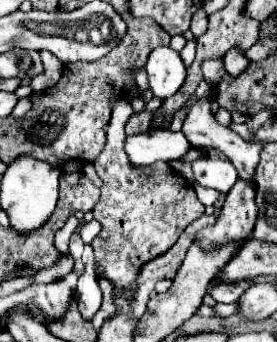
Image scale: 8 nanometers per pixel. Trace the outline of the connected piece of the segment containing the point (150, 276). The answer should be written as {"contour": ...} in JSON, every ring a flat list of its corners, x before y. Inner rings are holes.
{"contour":[[203,215,199,219,195,219,179,237,179,241,163,255,151,259,147,265,143,265,143,273,139,275,139,287,137,287,137,297,133,301,133,315,139,319,143,313,145,313,145,305,149,301,149,295,153,293,155,289,155,283,161,281,161,279,173,279,175,273,179,271,181,263,183,263,183,257,187,255,187,249,189,245,193,243,195,235,203,229,203,227,209,227,209,225,215,225,217,217,215,215]]}

